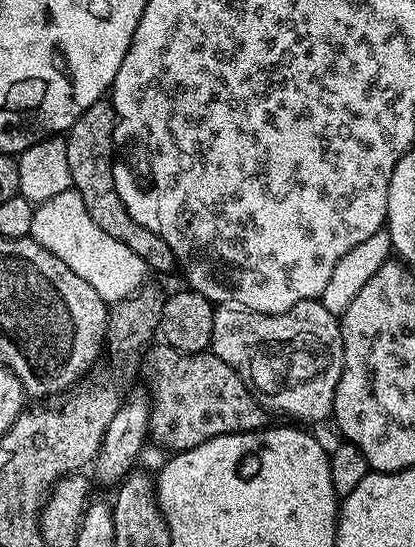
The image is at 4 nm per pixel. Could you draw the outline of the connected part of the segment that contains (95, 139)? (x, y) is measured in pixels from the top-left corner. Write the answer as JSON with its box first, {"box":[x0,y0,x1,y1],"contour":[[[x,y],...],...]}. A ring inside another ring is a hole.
{"box":[65,98,177,273],"contour":[[[104,98],[93,102],[89,110],[75,120],[75,124],[66,133],[65,139],[69,150],[69,174],[74,191],[81,194],[81,202],[85,202],[85,210],[89,210],[89,218],[109,234],[109,238],[117,238],[117,242],[129,246],[137,258],[147,264],[152,273],[176,271],[177,261],[173,250],[149,226],[141,226],[141,222],[133,222],[133,214],[125,210],[125,202],[115,189],[111,157],[113,155],[112,140],[117,131],[117,117],[110,99]],[[116,124],[116,125],[115,125]]]}

